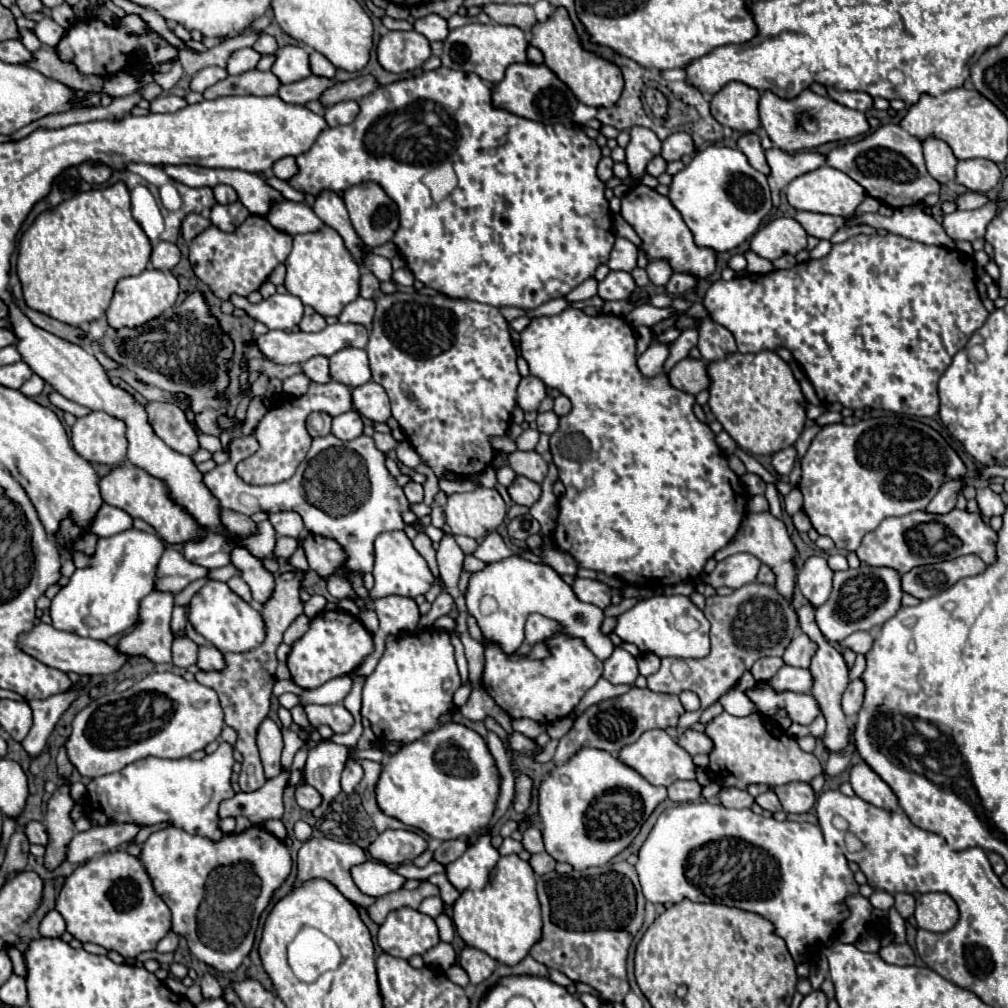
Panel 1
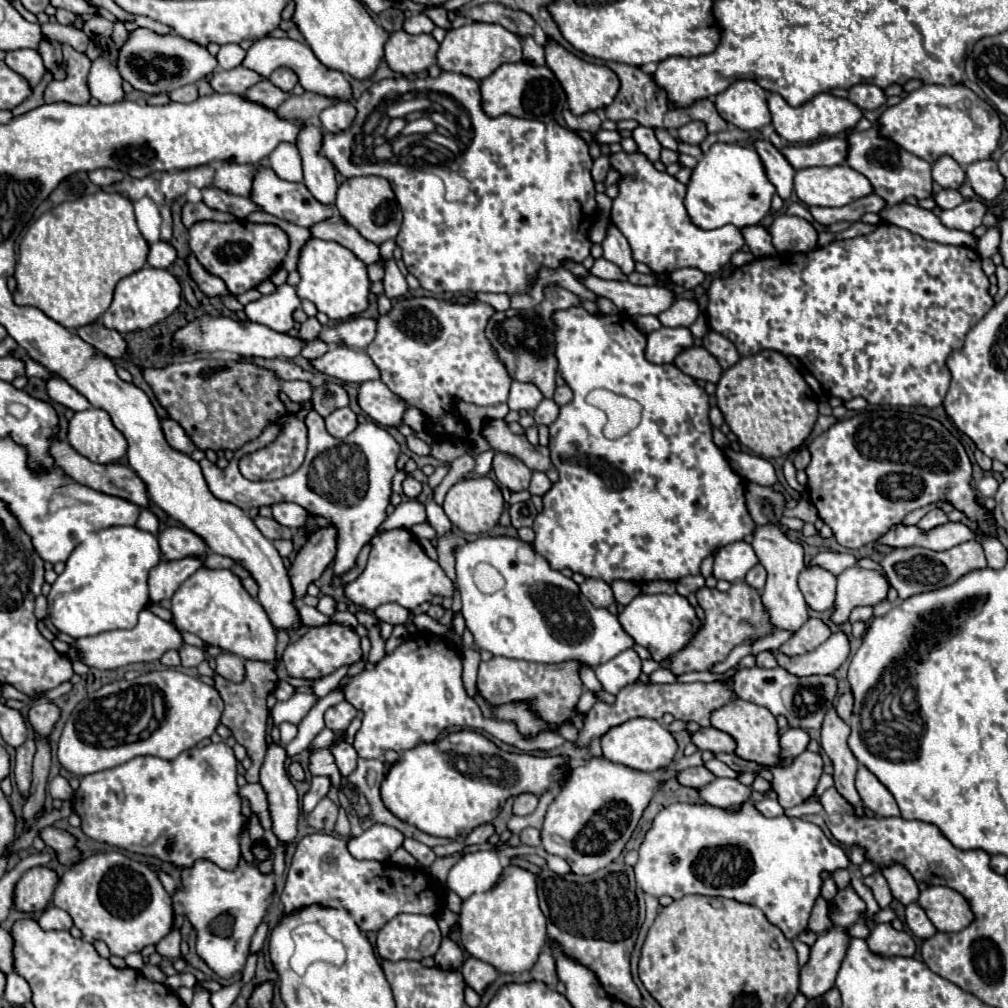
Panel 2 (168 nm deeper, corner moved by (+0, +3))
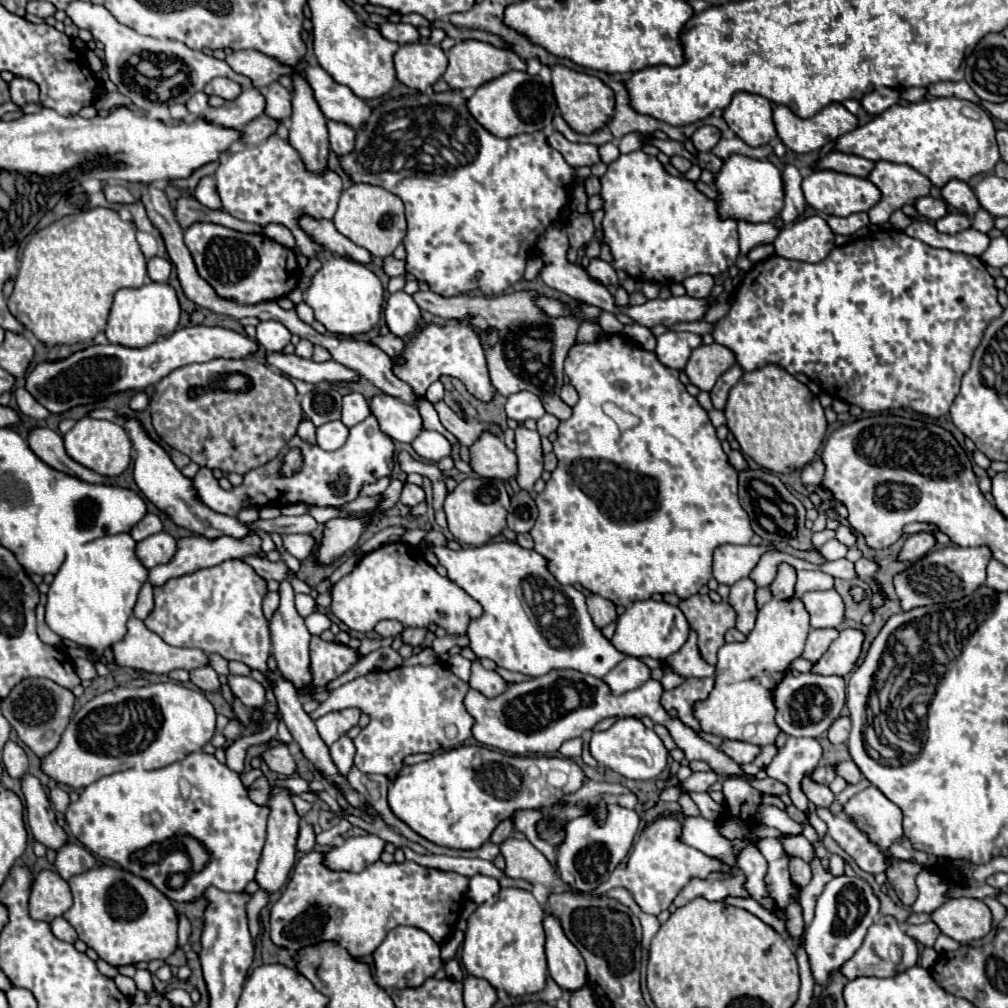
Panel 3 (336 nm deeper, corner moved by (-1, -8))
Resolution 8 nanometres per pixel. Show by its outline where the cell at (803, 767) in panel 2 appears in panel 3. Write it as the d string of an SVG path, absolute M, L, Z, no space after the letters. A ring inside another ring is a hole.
M822 766L822 768L814 768L812 772L810 772L810 780L814 780L814 782L818 782L818 784L830 784L832 780L834 780L834 770L832 770L832 766Z

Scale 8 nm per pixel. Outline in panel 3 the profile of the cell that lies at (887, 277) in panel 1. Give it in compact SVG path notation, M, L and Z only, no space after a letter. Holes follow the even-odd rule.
M880 230L870 234L868 238L854 240L846 246L834 248L822 262L818 264L808 264L808 262L796 262L796 260L786 260L780 256L772 256L764 262L754 264L750 272L742 278L736 294L732 296L732 306L724 318L714 322L714 342L730 348L736 356L736 362L744 370L756 370L766 364L778 364L790 374L806 374L812 382L816 382L826 394L832 398L844 400L848 404L856 404L866 412L884 412L884 410L896 410L896 408L912 408L914 412L920 412L930 418L938 418L948 412L952 400L960 392L960 380L970 368L972 354L976 346L982 340L982 332L988 326L990 320L998 318L1002 314L1002 306L996 300L998 290L994 288L994 278L986 272L986 266L980 258L976 256L966 256L950 250L938 250L932 248L916 238L906 236L902 230Z

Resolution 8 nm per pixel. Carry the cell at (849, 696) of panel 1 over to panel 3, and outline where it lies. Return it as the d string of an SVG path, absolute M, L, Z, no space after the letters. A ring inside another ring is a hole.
M840 716L828 730L828 740L832 744L844 744L848 740L850 734L850 718L848 716Z

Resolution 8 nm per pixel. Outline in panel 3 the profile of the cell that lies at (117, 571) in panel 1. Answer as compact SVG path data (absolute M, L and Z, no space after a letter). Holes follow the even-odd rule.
M114 534L70 550L48 590L46 624L50 626L50 630L56 632L62 640L72 640L80 646L90 646L100 652L122 640L122 636L126 636L126 622L132 616L138 592L148 580L148 568L138 560L134 548L136 542L130 534Z

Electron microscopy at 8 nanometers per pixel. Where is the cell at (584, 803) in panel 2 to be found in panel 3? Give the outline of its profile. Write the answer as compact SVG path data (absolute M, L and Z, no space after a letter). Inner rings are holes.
M606 800L606 820L604 822L598 822L596 814L598 814L600 806L596 802L590 802L586 806L586 812L574 820L566 820L562 822L560 830L564 832L564 838L562 838L562 844L556 846L556 868L558 868L558 874L560 878L572 888L572 890L582 890L582 892L588 892L588 890L594 890L598 884L606 882L610 872L628 856L628 850L632 846L632 840L638 832L638 826L640 826L640 816L636 814L636 810L628 810L628 808L622 808L620 804L616 802L610 802Z

